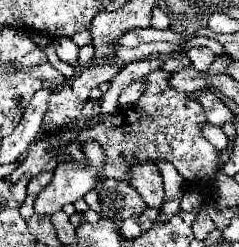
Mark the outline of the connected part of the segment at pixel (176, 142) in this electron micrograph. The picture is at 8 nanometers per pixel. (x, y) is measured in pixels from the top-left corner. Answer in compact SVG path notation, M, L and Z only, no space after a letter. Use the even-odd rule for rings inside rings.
M164 69L152 71L152 73L146 77L146 89L144 89L140 101L138 101L134 107L128 107L128 109L120 107L122 115L120 115L120 111L116 111L116 113L112 113L112 115L104 115L104 113L100 111L98 99L86 101L86 105L84 105L84 109L82 109L82 117L80 117L78 121L74 121L74 123L70 123L70 125L66 125L64 129L58 131L58 133L62 133L62 131L72 131L72 129L78 127L78 137L76 137L74 141L70 141L66 147L62 145L60 151L56 151L56 161L58 161L58 165L68 163L68 161L86 163L82 145L88 143L88 141L96 141L96 143L102 147L104 157L106 157L106 159L104 159L104 173L102 173L102 177L100 177L102 181L108 179L108 177L112 177L112 179L118 179L118 181L126 181L126 183L128 183L128 181L130 181L130 169L132 169L134 165L138 165L138 163L170 161L170 163L174 163L176 171L184 177L186 183L194 183L194 179L196 179L196 183L200 183L200 185L208 183L210 177L218 171L218 155L220 155L220 151L202 135L202 127L206 125L202 105L200 105L198 101L190 99L186 93L176 91L176 89L170 85L170 77L172 77L172 73L168 73L168 71L164 71ZM88 119L96 119L96 123L94 123L92 127L86 127L84 121L88 121Z

